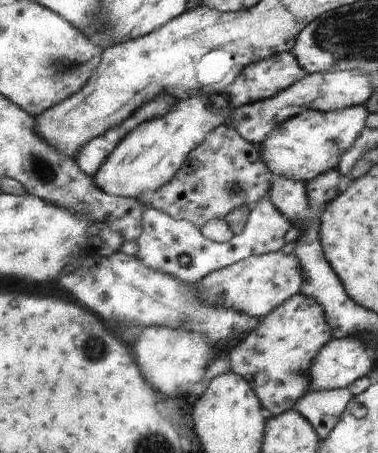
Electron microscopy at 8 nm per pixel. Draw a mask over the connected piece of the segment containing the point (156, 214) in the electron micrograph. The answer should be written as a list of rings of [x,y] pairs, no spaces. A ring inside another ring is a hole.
[[[269,191],[249,210],[249,219],[244,231],[233,235],[227,242],[212,241],[204,237],[193,222],[174,219],[170,214],[148,206],[143,214],[143,232],[136,240],[138,251],[135,256],[147,268],[194,286],[209,273],[246,260],[250,256],[261,256],[281,250],[285,245],[284,234],[291,225],[285,214],[280,213],[277,206],[270,201]]]

